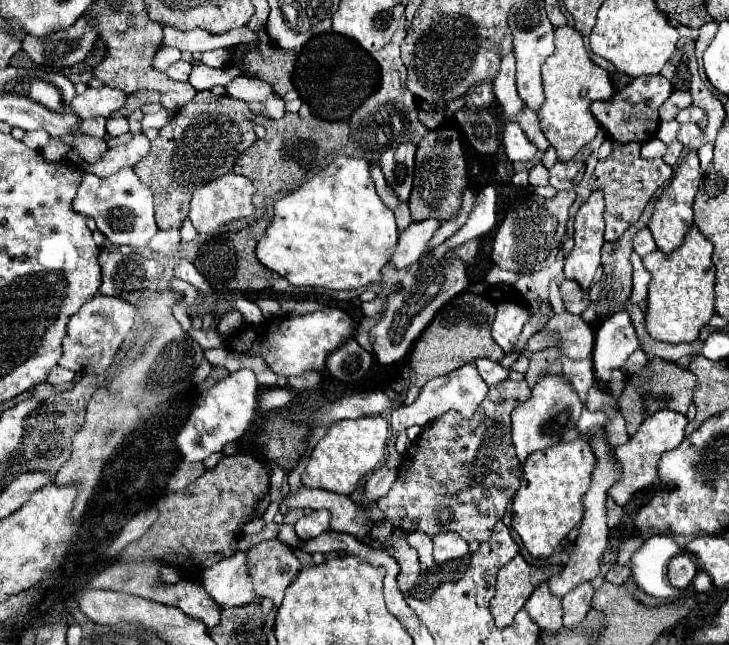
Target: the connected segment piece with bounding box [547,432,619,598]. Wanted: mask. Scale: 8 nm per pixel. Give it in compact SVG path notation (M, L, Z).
M605 432L593 434L591 436L591 446L593 446L593 452L597 454L597 468L595 468L593 478L591 478L591 488L583 498L585 516L583 516L583 522L579 526L579 536L577 536L575 548L573 548L573 554L569 558L567 566L561 570L561 574L551 576L549 582L547 582L551 594L559 596L559 598L563 598L563 594L571 592L575 586L579 586L583 582L589 582L599 574L601 554L607 548L607 532L609 532L609 528L607 528L607 514L605 514L605 498L607 498L607 490L611 488L611 484L615 484L615 480L619 478L619 470L617 470L617 464L615 464L613 448L607 444L607 434Z

